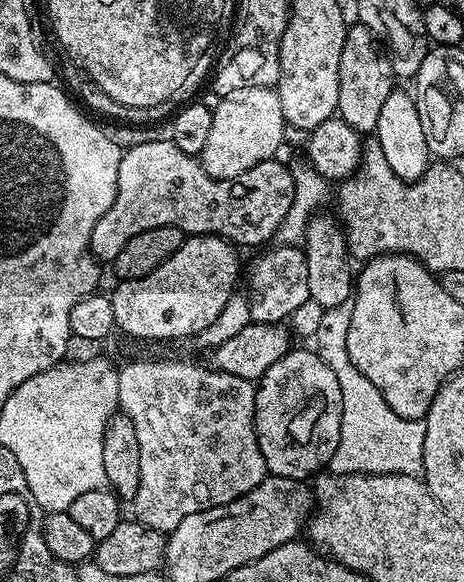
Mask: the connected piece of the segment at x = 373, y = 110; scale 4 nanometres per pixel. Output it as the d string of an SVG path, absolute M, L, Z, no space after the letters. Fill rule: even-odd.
M350 25L343 40L343 56L339 56L339 117L351 124L351 128L355 128L358 134L372 135L379 124L383 103L394 89L395 77L382 43L365 26Z

